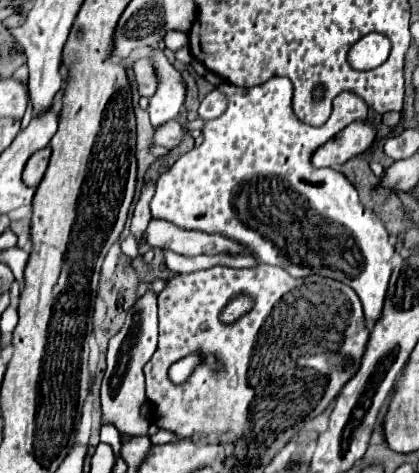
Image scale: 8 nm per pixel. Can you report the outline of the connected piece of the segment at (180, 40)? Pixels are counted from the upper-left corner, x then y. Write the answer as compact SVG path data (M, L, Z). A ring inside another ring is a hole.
M170 31L166 33L166 47L176 53L180 47L186 47L188 45L188 35L186 33L180 33L180 31Z

